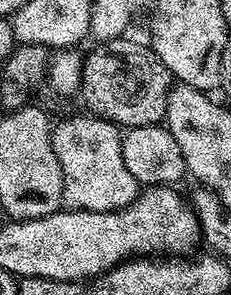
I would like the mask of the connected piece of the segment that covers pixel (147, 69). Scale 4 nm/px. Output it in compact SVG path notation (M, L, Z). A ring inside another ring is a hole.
M131 36L116 37L112 41L101 41L95 47L87 51L84 60L84 70L81 73L79 96L84 96L84 105L89 114L102 117L111 121L117 127L125 130L143 125L158 125L164 120L166 103L168 102L168 90L174 84L171 71L158 59L147 44L139 45L131 41Z

